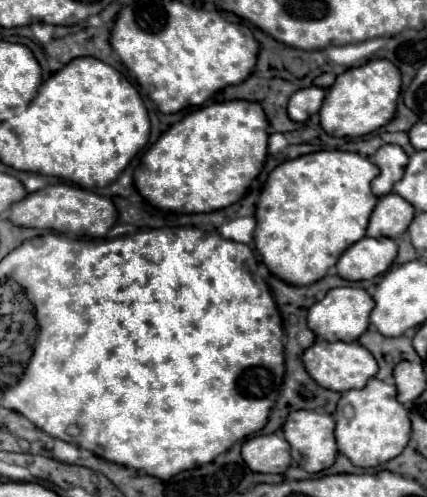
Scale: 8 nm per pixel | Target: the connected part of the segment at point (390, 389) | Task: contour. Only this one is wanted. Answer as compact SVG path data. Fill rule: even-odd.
M378 378L368 380L362 390L348 390L342 394L336 412L336 442L338 450L360 468L374 468L402 454L410 440L408 410L396 400L396 386Z

